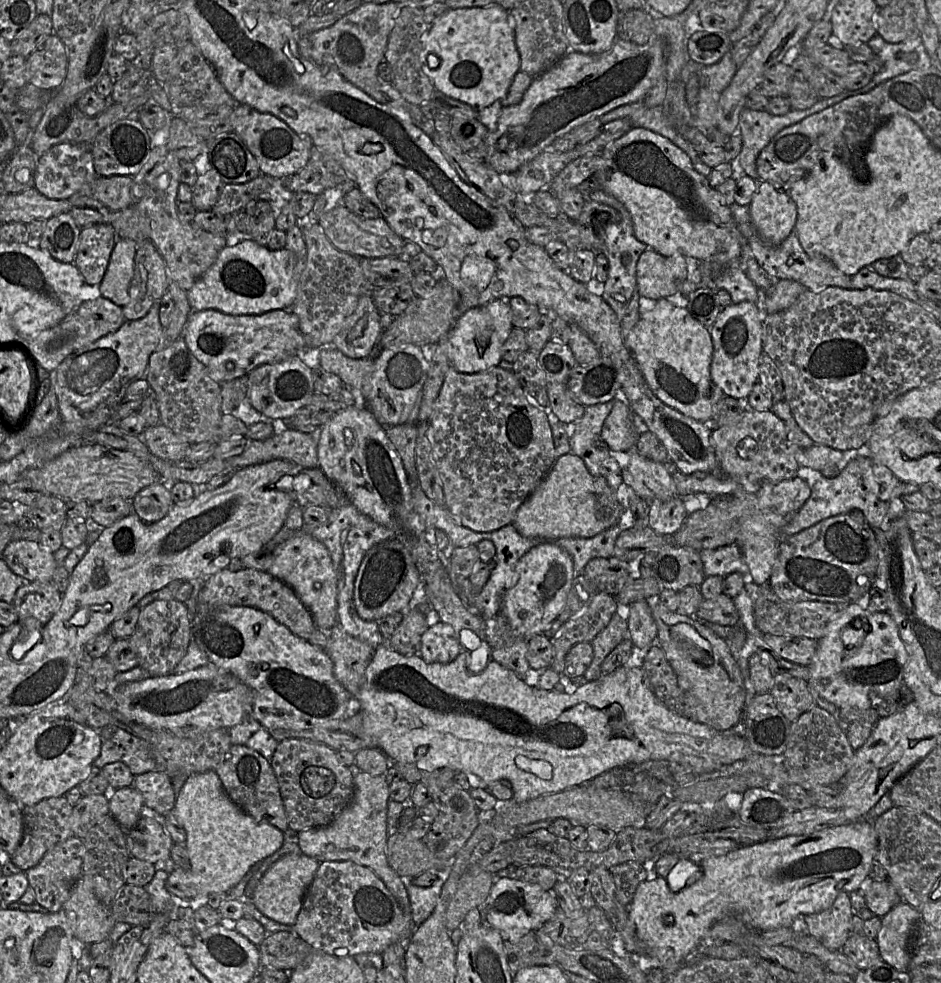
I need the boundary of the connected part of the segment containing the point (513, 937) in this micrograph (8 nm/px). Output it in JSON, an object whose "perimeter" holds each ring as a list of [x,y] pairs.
{"perimeter":[[[497,878],[485,901],[485,908],[490,927],[502,934],[503,941],[516,943],[551,919],[558,909],[558,902],[552,891],[537,884],[518,879]]]}

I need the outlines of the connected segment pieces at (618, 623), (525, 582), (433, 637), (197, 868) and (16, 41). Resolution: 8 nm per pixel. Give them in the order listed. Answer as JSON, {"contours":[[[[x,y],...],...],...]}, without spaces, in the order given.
{"contours":[[[[615,613],[608,625],[590,642],[593,648],[593,660],[582,679],[593,681],[600,677],[604,659],[626,637],[628,637],[627,621]]],[[[553,541],[540,542],[517,563],[516,580],[502,598],[500,613],[520,636],[528,639],[540,635],[564,608],[573,578],[570,555]]],[[[439,622],[422,635],[419,656],[426,663],[447,664],[454,661],[459,653],[460,644],[448,624]]],[[[215,771],[189,775],[171,812],[186,832],[185,848],[190,869],[176,867],[169,874],[165,886],[169,893],[183,901],[200,894],[228,892],[253,865],[259,865],[284,843],[281,830],[257,822],[229,798]]],[[[37,14],[30,25],[10,41],[12,54],[28,57],[37,51],[52,34],[51,15]]]]}

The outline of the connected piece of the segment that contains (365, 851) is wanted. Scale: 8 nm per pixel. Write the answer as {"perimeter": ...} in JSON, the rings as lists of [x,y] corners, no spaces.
{"perimeter":[[[361,771],[354,777],[354,796],[349,806],[331,824],[299,832],[297,843],[302,854],[318,862],[351,861],[370,868],[384,882],[404,914],[412,916],[407,882],[391,868],[387,860],[388,801],[389,785],[384,776],[372,776]]]}

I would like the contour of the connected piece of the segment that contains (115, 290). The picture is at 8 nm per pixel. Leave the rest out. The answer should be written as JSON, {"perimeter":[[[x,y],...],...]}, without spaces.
{"perimeter":[[[118,238],[99,284],[102,297],[122,307],[129,299],[129,286],[134,275],[134,259],[137,243],[131,239]]]}

